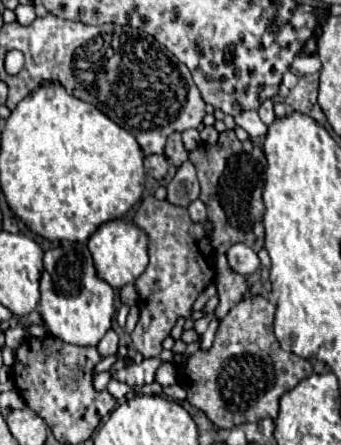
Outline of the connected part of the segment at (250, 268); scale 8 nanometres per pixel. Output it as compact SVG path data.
M237 243L227 251L227 261L231 271L241 275L251 275L259 269L259 257L253 249L249 249L245 243Z

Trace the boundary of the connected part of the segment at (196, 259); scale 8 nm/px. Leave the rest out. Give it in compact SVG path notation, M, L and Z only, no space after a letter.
M155 197L143 199L133 217L133 223L149 231L149 265L145 273L135 281L141 319L131 333L131 339L135 349L143 357L159 357L163 339L169 337L177 319L191 317L193 303L197 301L201 291L215 279L215 253L207 239L209 223L193 223L187 209L175 207L167 201L157 201Z

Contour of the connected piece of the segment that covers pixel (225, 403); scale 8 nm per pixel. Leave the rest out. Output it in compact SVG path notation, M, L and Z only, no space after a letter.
M245 297L219 323L215 343L209 351L199 349L189 357L175 353L173 363L177 367L177 381L187 391L187 401L201 409L213 425L231 429L247 421L261 421L265 417L275 419L281 395L293 389L303 377L311 375L313 367L307 359L279 347L279 341L273 335L273 315L275 305L265 297Z

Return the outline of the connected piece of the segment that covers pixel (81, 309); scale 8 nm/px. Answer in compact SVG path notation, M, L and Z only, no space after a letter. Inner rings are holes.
M61 243L45 251L45 273L41 275L39 313L47 331L73 345L97 345L111 329L115 315L115 289L99 279L93 257L83 243Z

